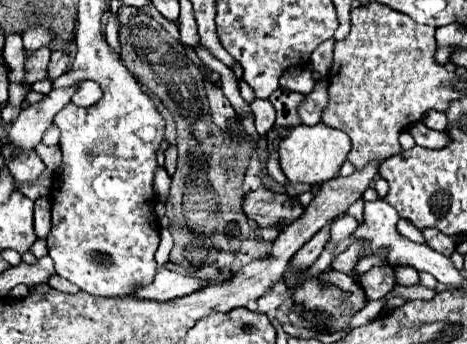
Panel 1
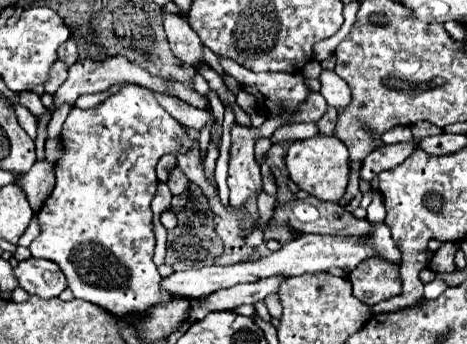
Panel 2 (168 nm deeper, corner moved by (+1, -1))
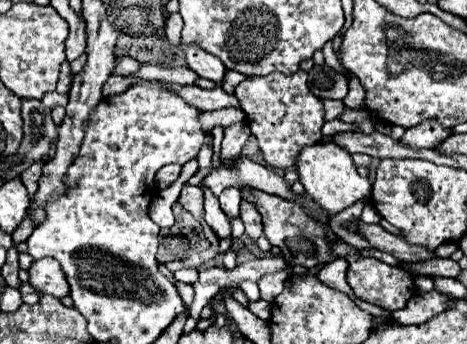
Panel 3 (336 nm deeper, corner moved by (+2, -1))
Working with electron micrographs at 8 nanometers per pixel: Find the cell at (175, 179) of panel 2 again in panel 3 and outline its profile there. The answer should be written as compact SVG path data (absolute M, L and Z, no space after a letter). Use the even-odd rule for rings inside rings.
M185 185L181 195L179 195L179 203L197 219L203 217L203 193L199 187L195 185Z

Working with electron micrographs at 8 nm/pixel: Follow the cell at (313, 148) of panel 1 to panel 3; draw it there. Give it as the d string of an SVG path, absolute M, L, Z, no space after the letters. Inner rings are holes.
M321 141L313 147L305 147L297 159L297 173L305 187L305 193L331 215L341 213L343 209L351 207L355 201L369 197L371 193L369 179L359 177L351 155L333 141Z

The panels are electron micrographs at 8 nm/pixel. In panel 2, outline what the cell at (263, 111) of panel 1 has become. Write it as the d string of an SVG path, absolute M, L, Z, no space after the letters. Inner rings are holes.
M267 156L263 157L261 163L261 175L262 175L262 185L263 191L276 199L276 180L274 175L271 173L269 166L265 162Z

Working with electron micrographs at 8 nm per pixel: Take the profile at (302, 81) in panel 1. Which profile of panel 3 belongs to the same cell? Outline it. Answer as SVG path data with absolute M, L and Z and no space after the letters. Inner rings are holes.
M325 63L313 65L309 71L309 89L319 99L343 99L349 91L349 75L337 73Z

